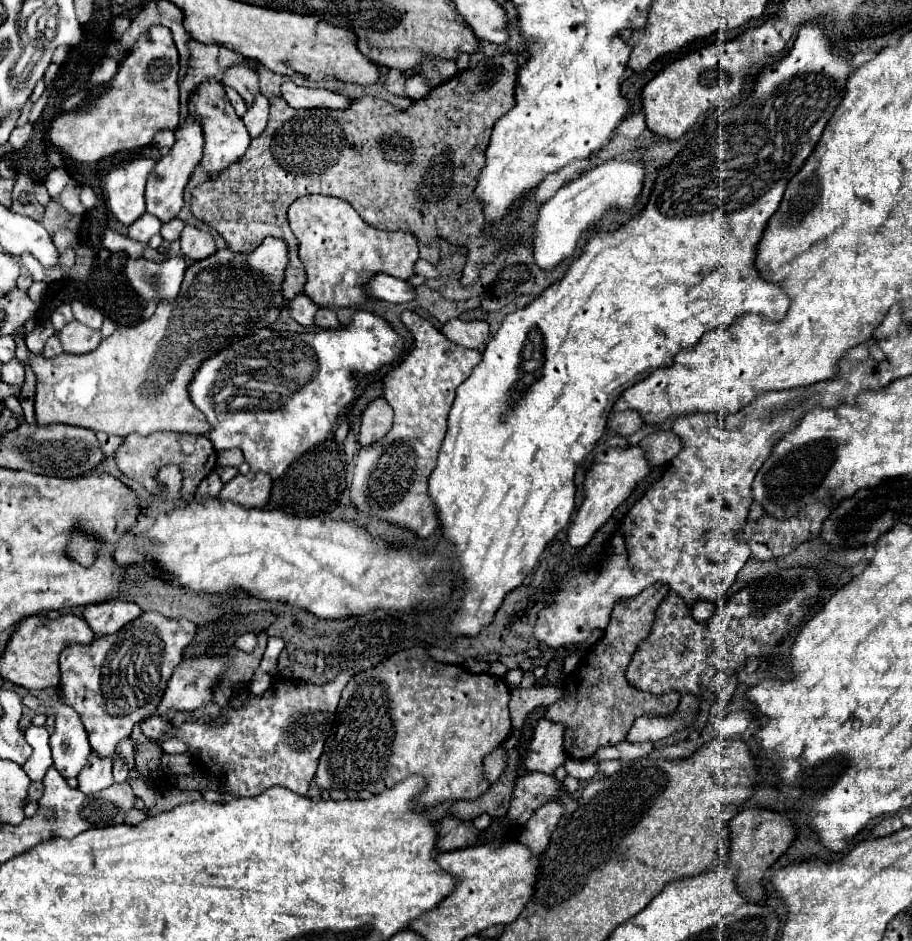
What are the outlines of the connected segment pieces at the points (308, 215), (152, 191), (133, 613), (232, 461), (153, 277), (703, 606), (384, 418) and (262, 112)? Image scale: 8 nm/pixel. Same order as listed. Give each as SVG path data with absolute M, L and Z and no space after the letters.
M309 195L301 197L291 203L289 207L289 223L291 231L295 233L299 241L299 257L307 273L307 283L305 283L305 295L319 307L353 307L359 305L365 299L371 299L363 291L363 283L367 283L373 275L377 273L387 273L397 279L409 279L415 275L413 267L415 261L419 259L419 247L417 239L409 233L403 231L379 231L371 225L367 225L357 211L343 199L337 197L325 197L325 195Z
M187 117L185 125L177 127L175 133L177 133L175 145L171 147L171 151L161 161L157 161L157 165L153 167L153 171L147 177L147 187L145 187L147 213L159 217L163 223L171 221L181 211L181 207L183 207L183 189L185 189L193 169L199 165L201 151L203 151L203 135L201 135L201 127L197 125L195 119Z
M115 599L115 601L105 601L99 605L87 605L83 611L83 619L93 629L93 633L101 637L101 635L111 635L119 631L125 623L133 621L141 613L143 611L137 603Z
M221 451L219 453L219 463L223 467L239 467L243 463L243 453L241 451Z
M145 257L127 259L127 283L143 301L173 303L179 295L187 263L183 257L167 257L165 261L149 261Z
M699 601L699 603L695 603L695 605L693 605L691 615L695 617L695 621L697 621L697 623L705 623L705 621L711 621L711 619L717 615L715 611L719 611L719 605L717 605L717 603Z
M379 397L373 403L369 403L369 407L363 411L363 423L359 435L361 445L377 443L389 433L391 427L393 427L393 409L383 397Z
M257 93L255 99L253 99L253 105L243 115L243 121L245 121L245 127L247 127L249 135L251 137L257 137L265 129L267 119L269 119L269 103L267 103L267 97L263 93Z

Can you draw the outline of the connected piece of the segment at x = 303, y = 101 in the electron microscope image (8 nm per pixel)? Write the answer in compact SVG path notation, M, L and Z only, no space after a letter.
M283 83L281 95L293 109L335 109L345 111L351 105L351 99L343 93L329 91L329 89L311 89L311 87L299 87L295 83Z

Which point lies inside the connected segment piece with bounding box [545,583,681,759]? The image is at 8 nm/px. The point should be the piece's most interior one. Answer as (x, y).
(595, 712)

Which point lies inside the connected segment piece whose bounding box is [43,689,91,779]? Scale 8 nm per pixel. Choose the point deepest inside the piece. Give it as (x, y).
(69, 745)

